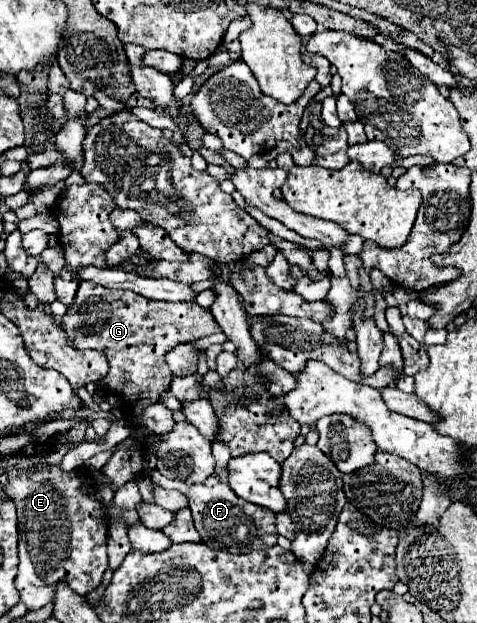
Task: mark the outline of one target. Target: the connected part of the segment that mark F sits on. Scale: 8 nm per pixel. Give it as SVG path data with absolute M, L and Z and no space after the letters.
M213 441L211 449L213 449L213 457L217 459L217 465L215 465L215 473L205 483L187 485L178 479L172 480L163 476L156 468L150 472L149 476L160 487L175 489L187 495L195 529L199 531L203 543L209 545L211 549L221 549L229 553L249 553L263 545L275 545L277 531L275 531L273 511L261 509L259 505L239 499L227 483L227 461L231 459L229 447L223 441Z

